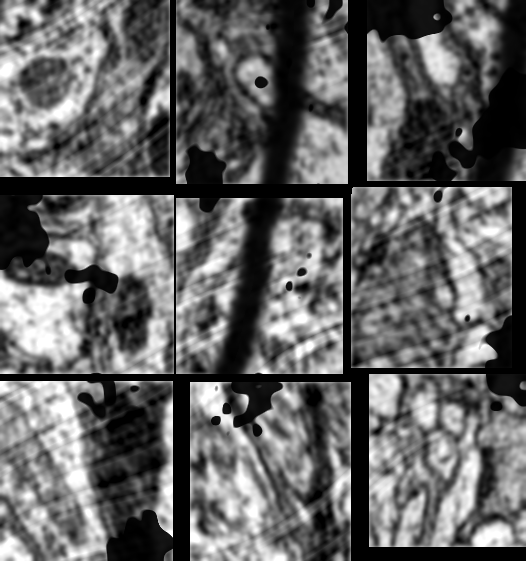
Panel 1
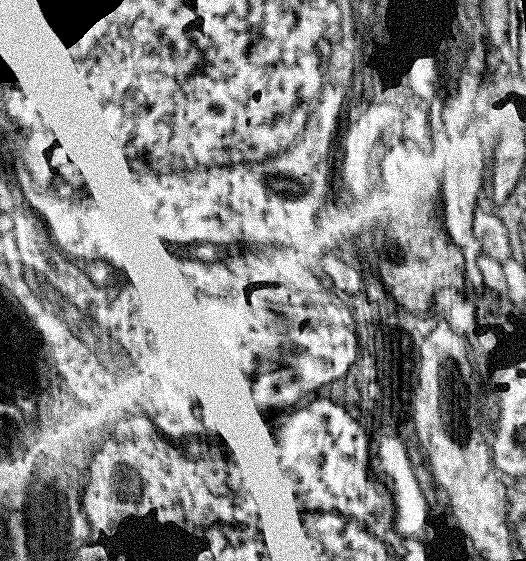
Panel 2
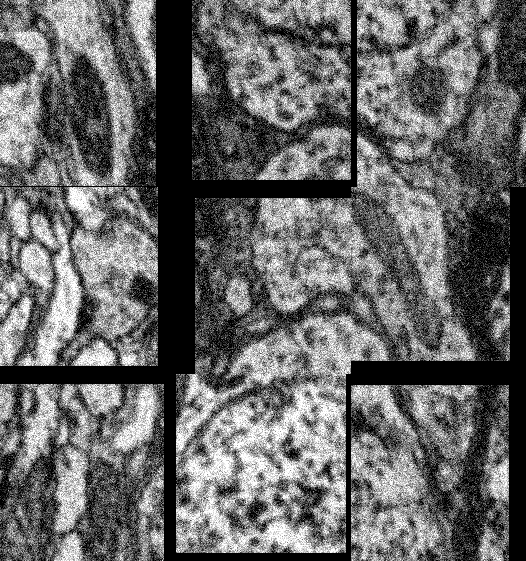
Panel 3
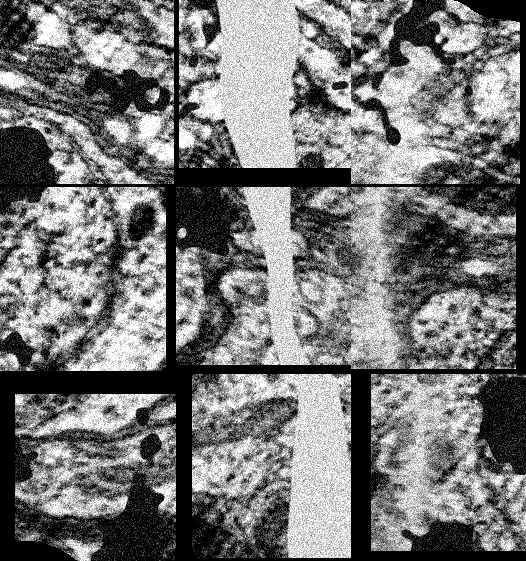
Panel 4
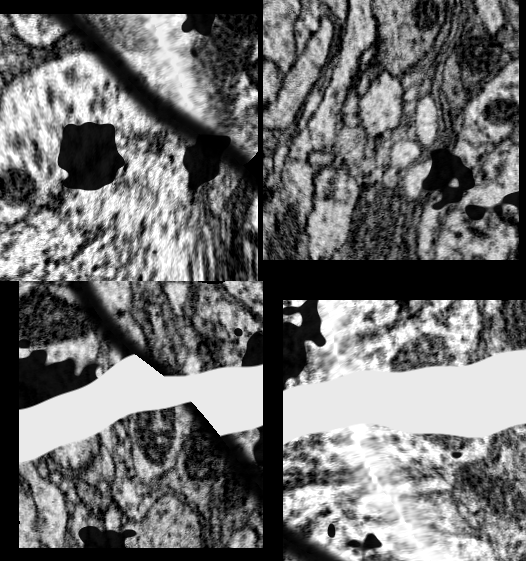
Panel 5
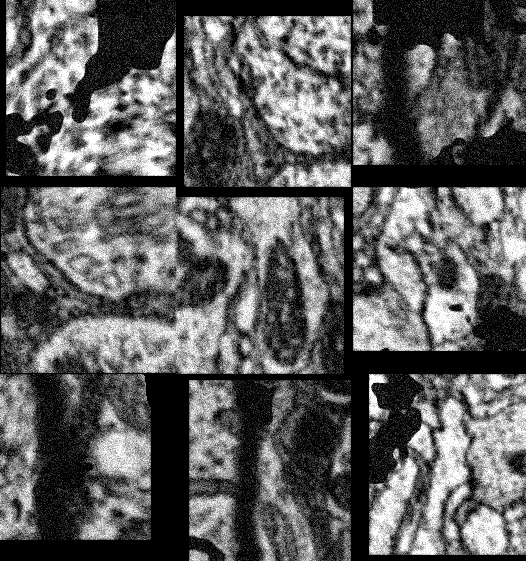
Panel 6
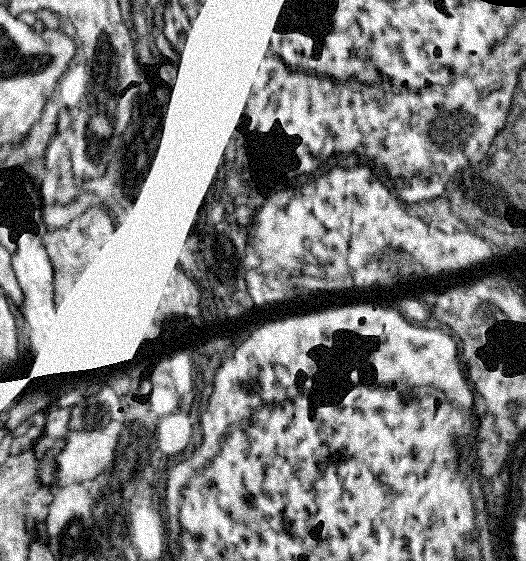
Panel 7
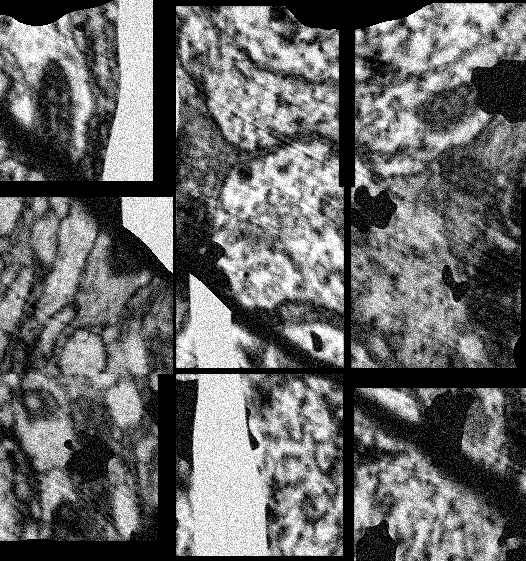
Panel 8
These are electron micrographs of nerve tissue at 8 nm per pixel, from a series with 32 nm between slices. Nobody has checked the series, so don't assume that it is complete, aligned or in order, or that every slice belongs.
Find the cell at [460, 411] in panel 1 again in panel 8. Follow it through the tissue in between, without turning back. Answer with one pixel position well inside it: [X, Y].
[60, 201]

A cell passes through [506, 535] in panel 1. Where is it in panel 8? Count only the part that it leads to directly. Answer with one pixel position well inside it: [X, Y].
[83, 362]

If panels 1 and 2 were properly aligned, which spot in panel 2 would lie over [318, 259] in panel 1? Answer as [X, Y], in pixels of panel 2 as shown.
[145, 134]

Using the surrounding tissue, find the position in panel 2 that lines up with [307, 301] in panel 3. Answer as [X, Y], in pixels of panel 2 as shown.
[234, 259]

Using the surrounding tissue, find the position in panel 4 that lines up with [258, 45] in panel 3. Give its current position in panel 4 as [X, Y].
[493, 323]

